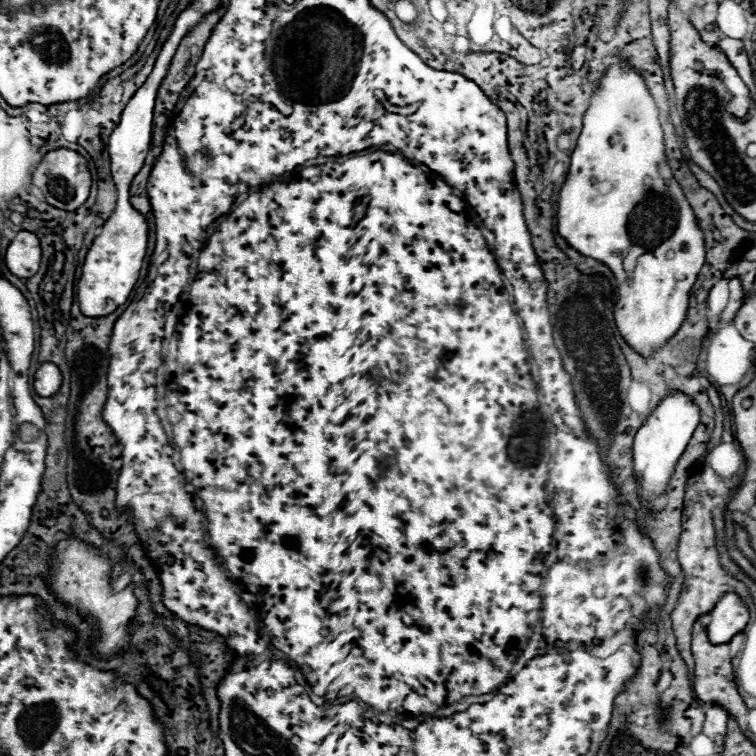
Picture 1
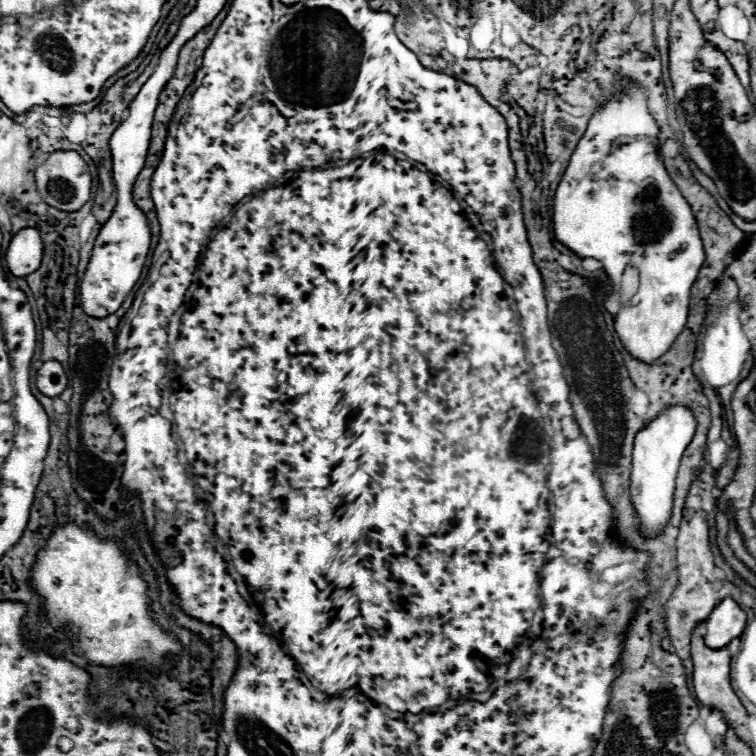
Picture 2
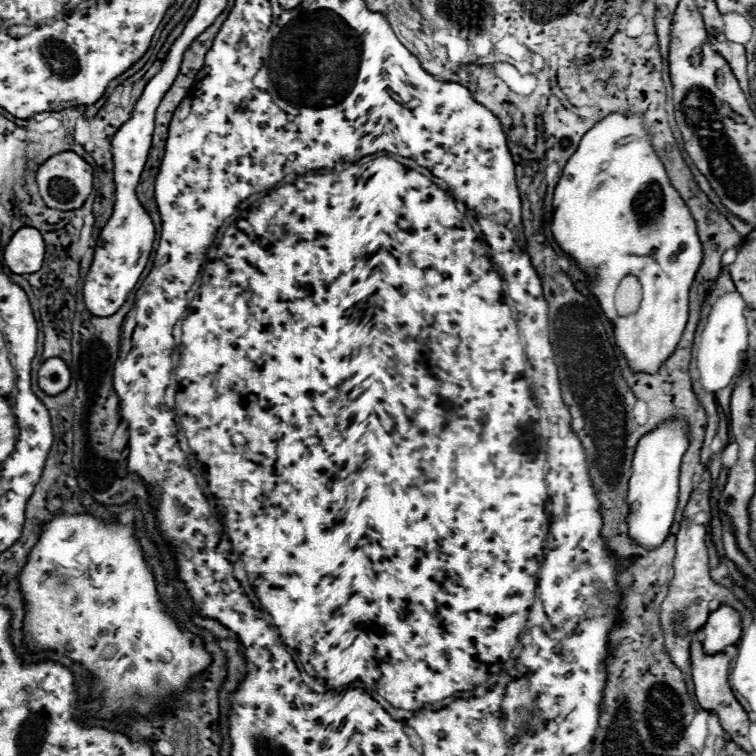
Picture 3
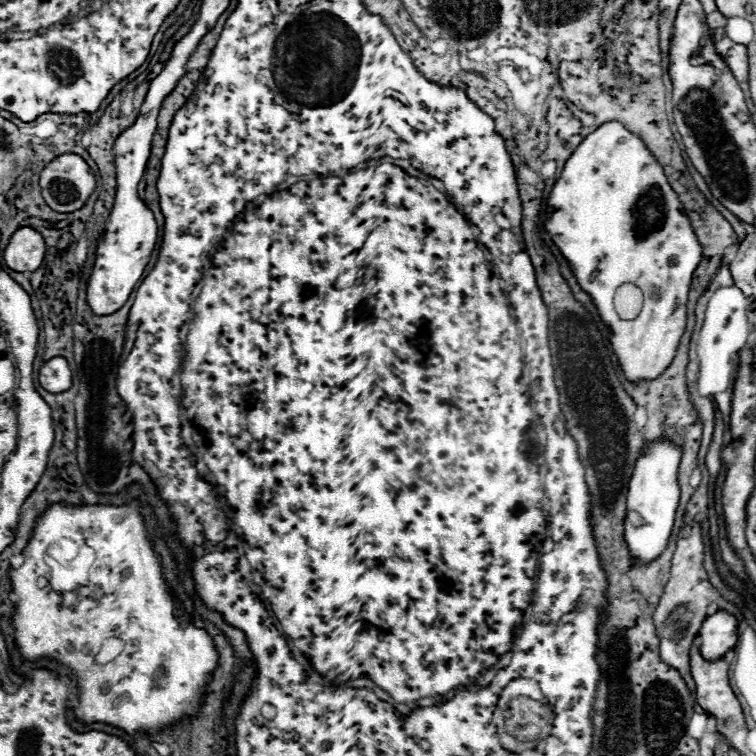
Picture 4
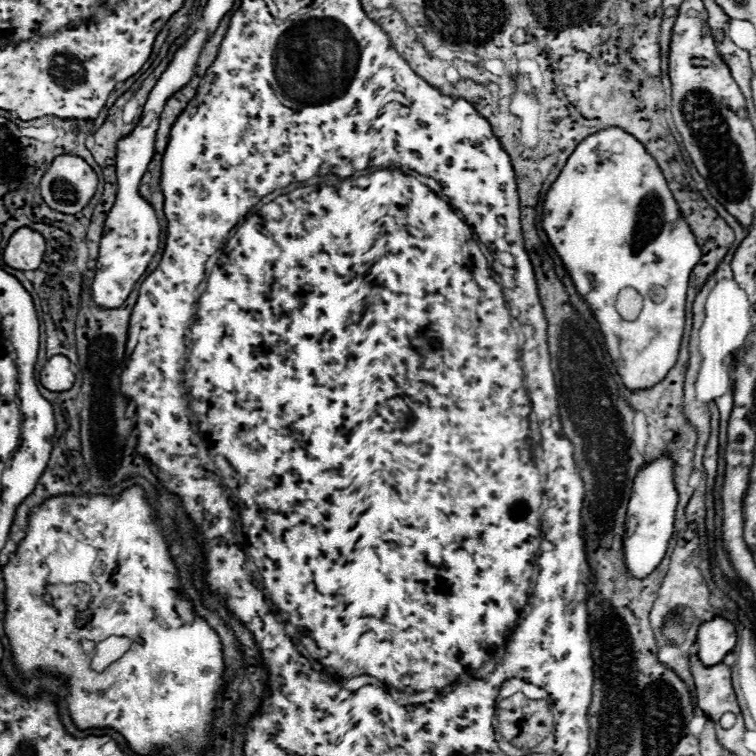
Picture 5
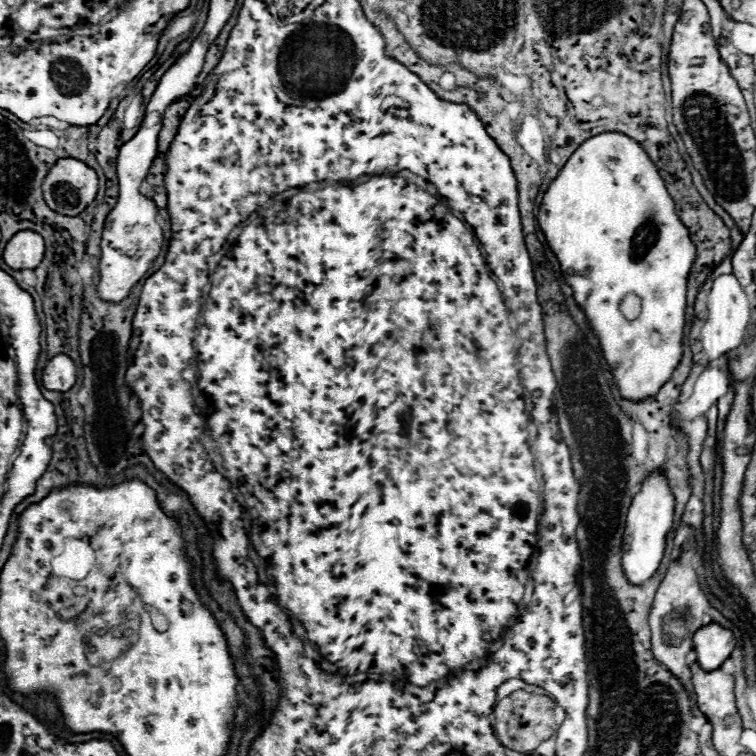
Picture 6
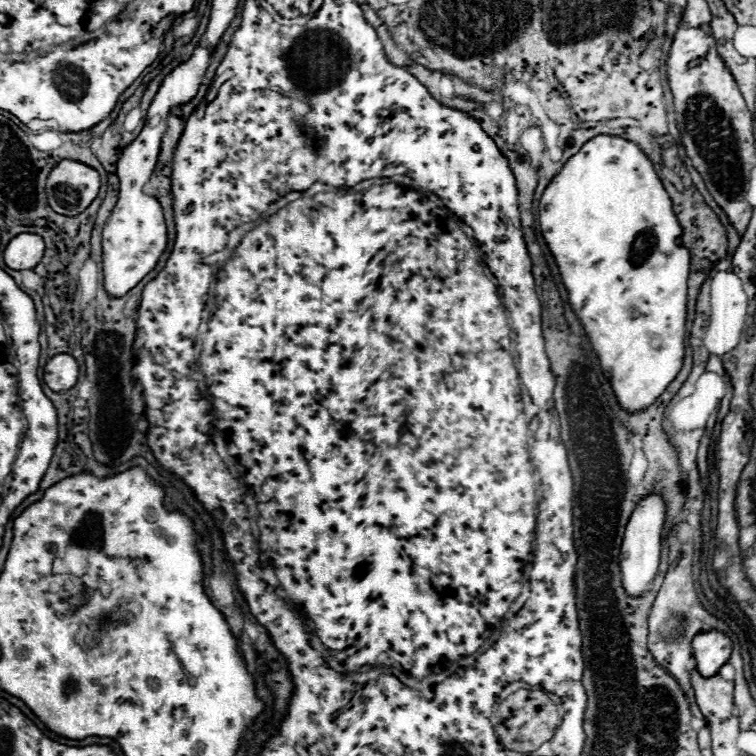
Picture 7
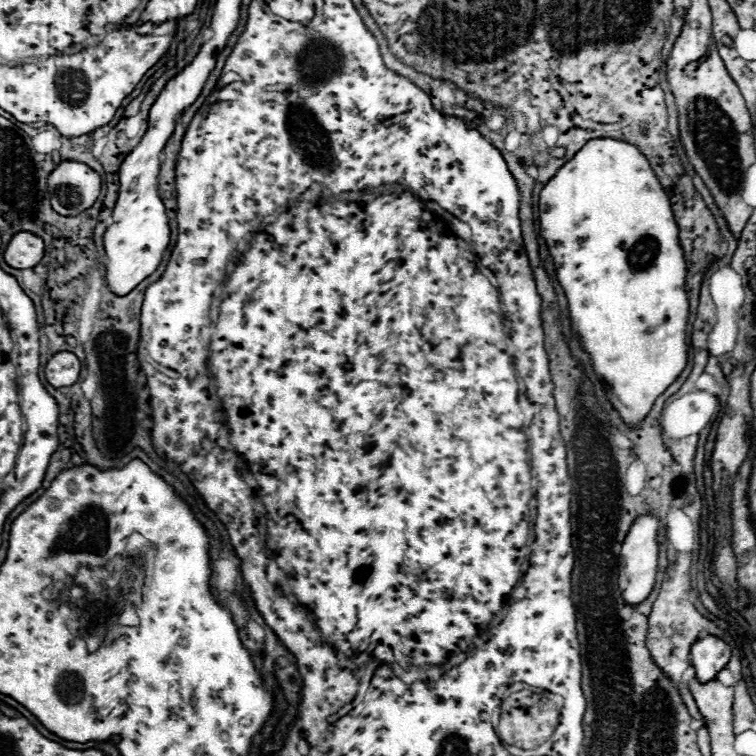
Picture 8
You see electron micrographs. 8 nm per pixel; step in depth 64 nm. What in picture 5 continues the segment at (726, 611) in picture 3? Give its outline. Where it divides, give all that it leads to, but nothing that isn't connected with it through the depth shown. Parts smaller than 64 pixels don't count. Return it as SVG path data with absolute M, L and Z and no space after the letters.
M714 618L698 628L698 658L704 666L716 666L736 646L736 630L724 618Z

